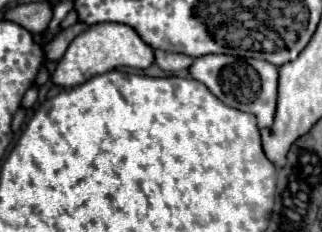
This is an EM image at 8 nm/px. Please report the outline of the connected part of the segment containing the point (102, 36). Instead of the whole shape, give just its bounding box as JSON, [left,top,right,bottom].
[53,22,153,88]

